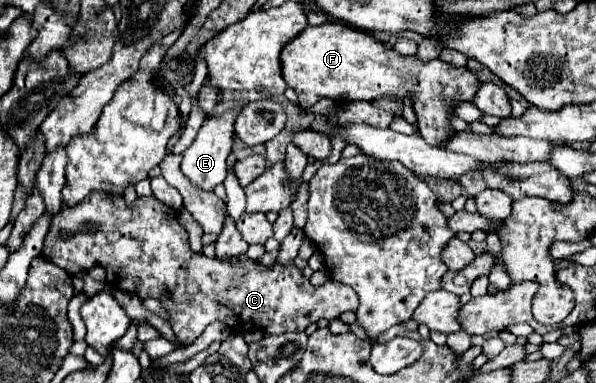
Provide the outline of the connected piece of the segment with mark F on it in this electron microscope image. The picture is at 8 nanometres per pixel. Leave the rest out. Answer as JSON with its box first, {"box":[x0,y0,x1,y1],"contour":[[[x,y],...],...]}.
{"box":[282,22,478,146],"contour":[[[326,22],[322,26],[306,26],[292,42],[288,42],[282,50],[282,76],[290,88],[296,90],[298,102],[304,110],[312,108],[320,98],[334,98],[334,100],[376,100],[382,96],[398,96],[404,98],[406,92],[412,90],[414,94],[414,110],[418,116],[418,132],[422,138],[436,146],[440,144],[448,134],[452,134],[450,126],[450,102],[452,100],[472,100],[478,90],[478,80],[468,68],[456,68],[448,62],[436,58],[426,64],[418,62],[414,56],[400,56],[394,50],[386,48],[376,38],[354,30],[342,22]]]}

